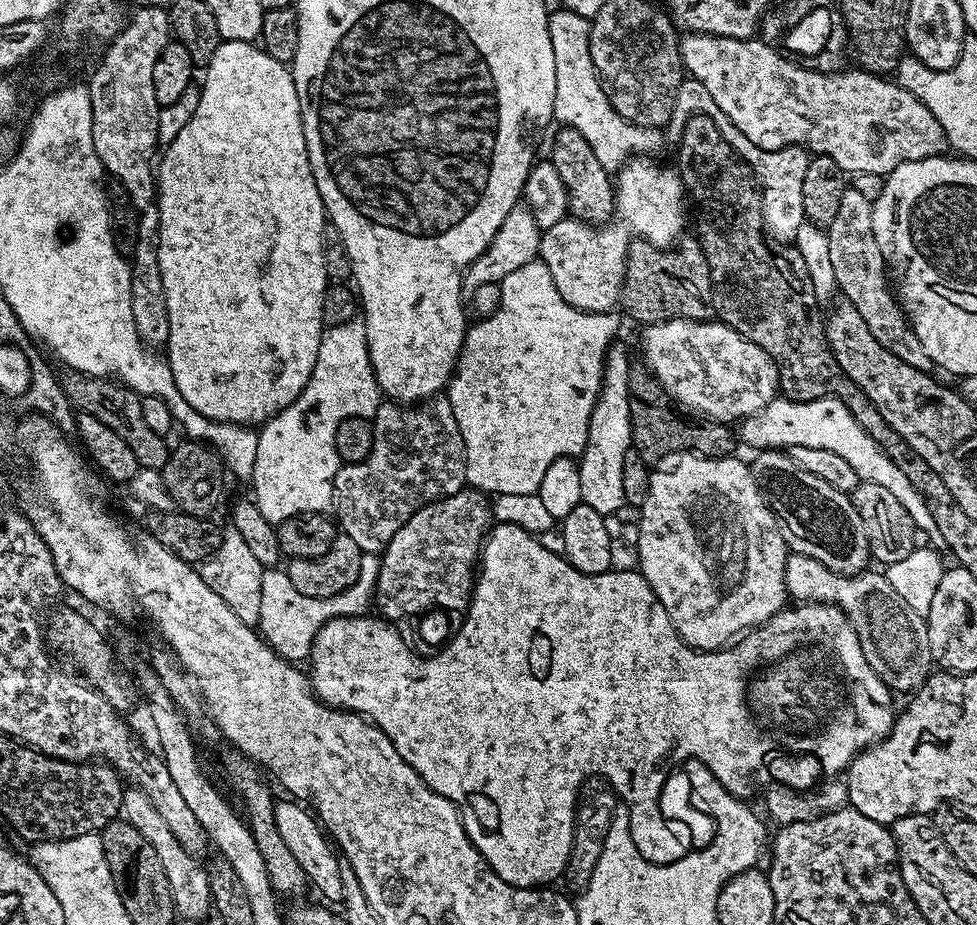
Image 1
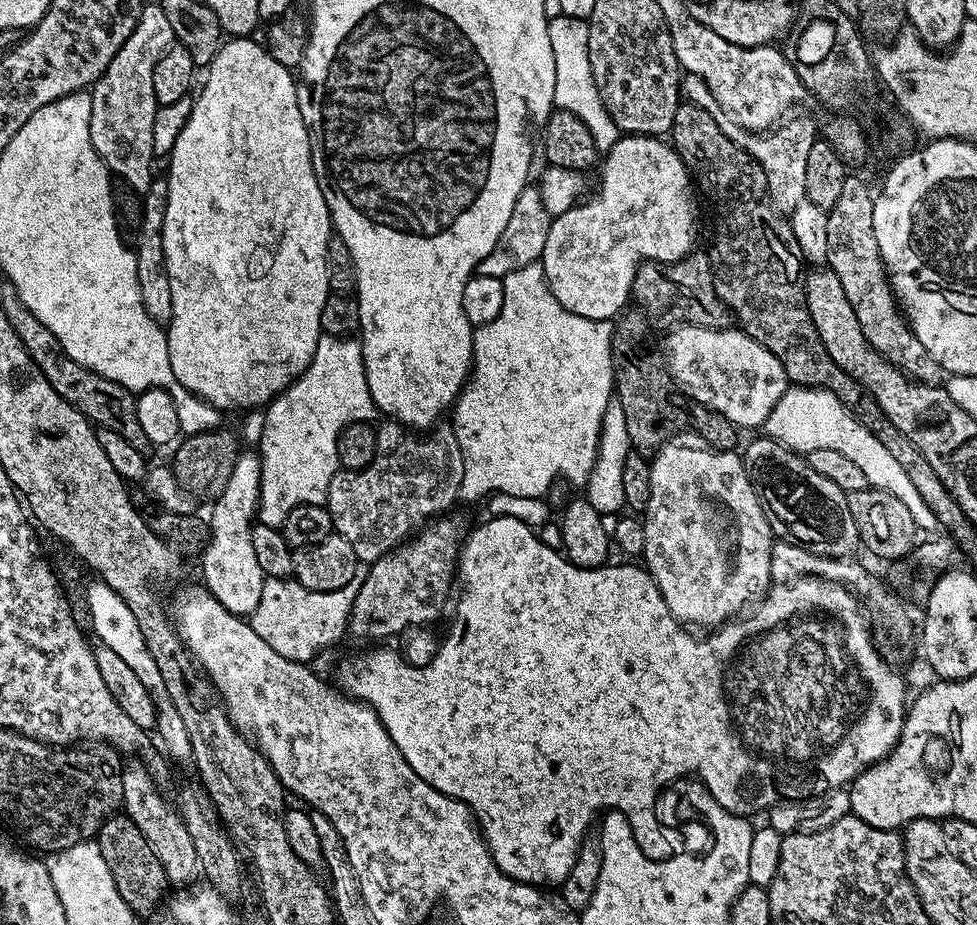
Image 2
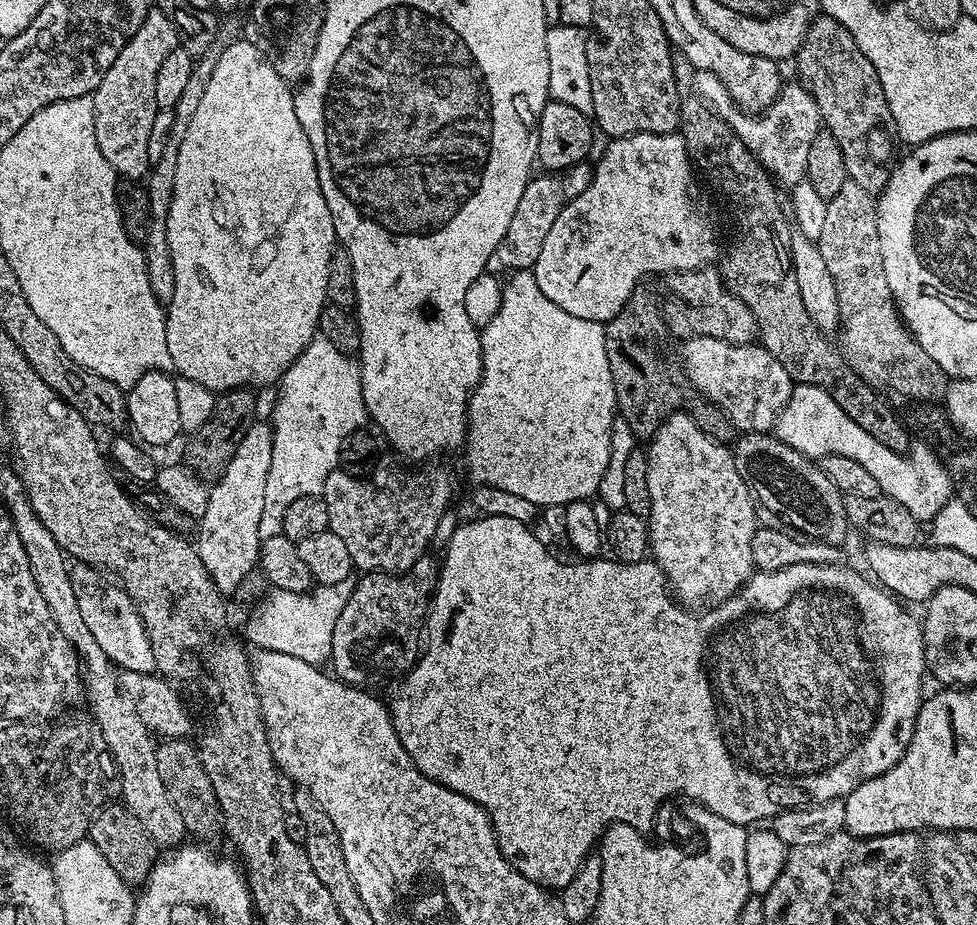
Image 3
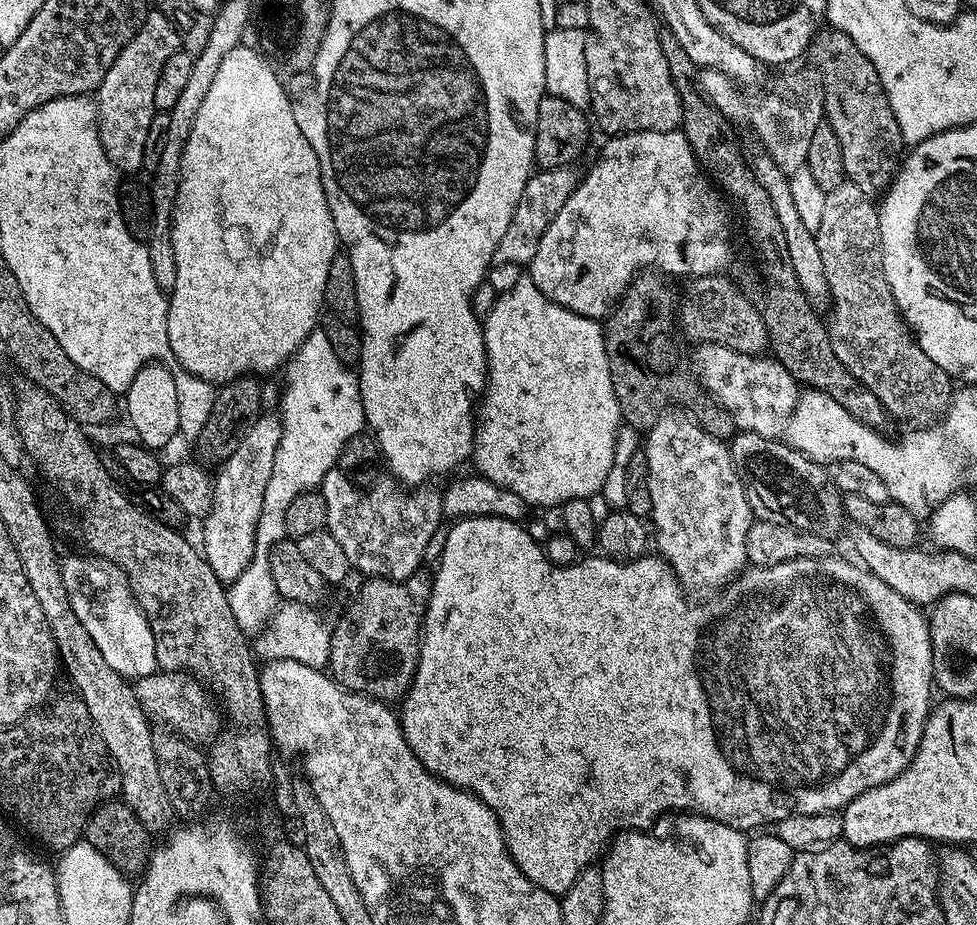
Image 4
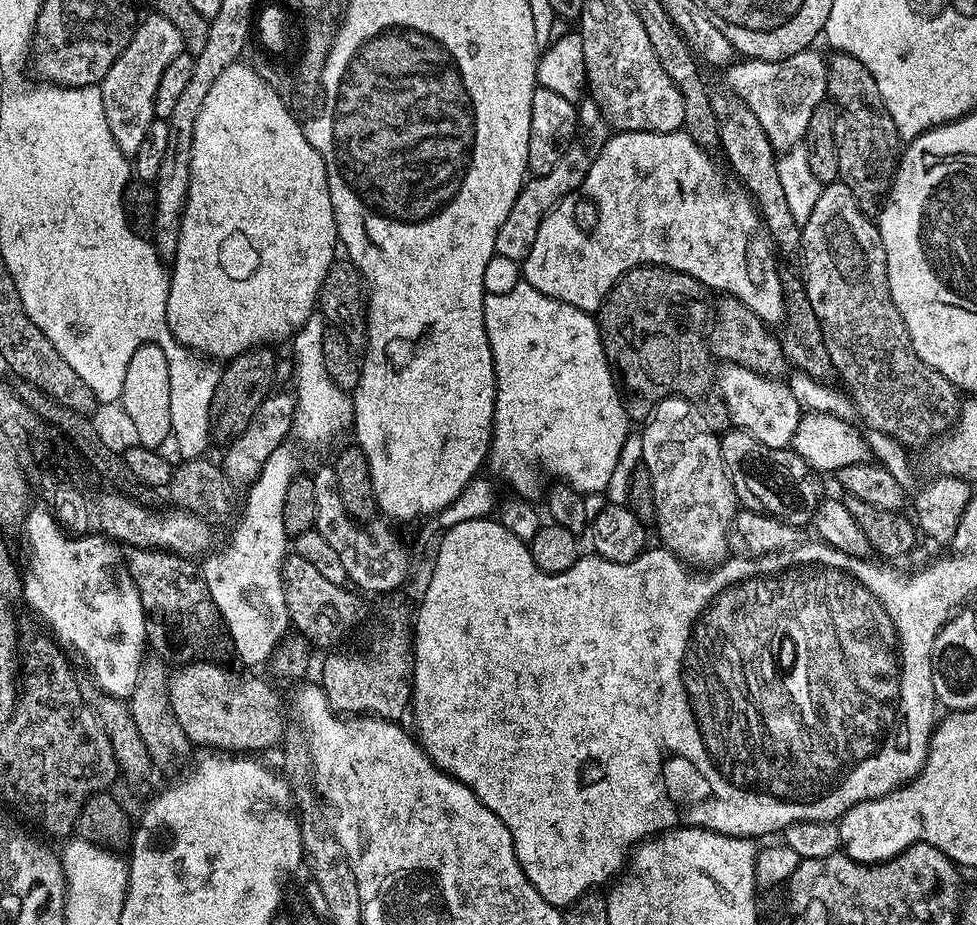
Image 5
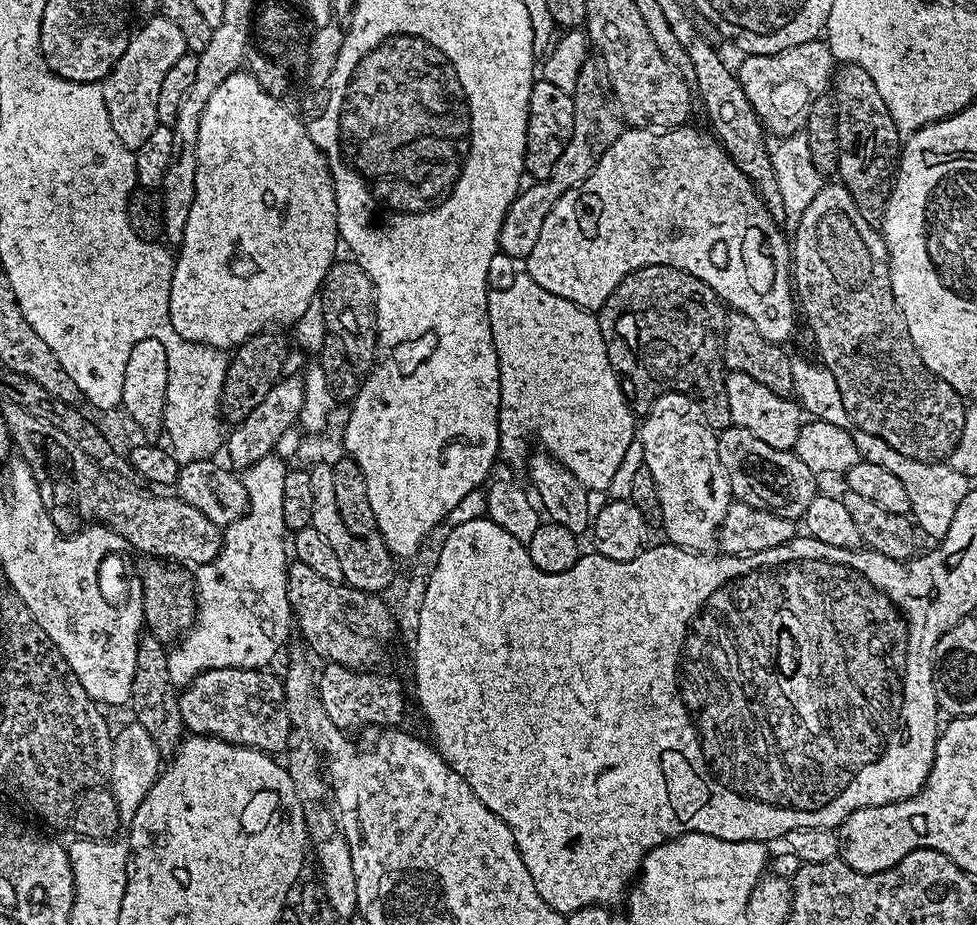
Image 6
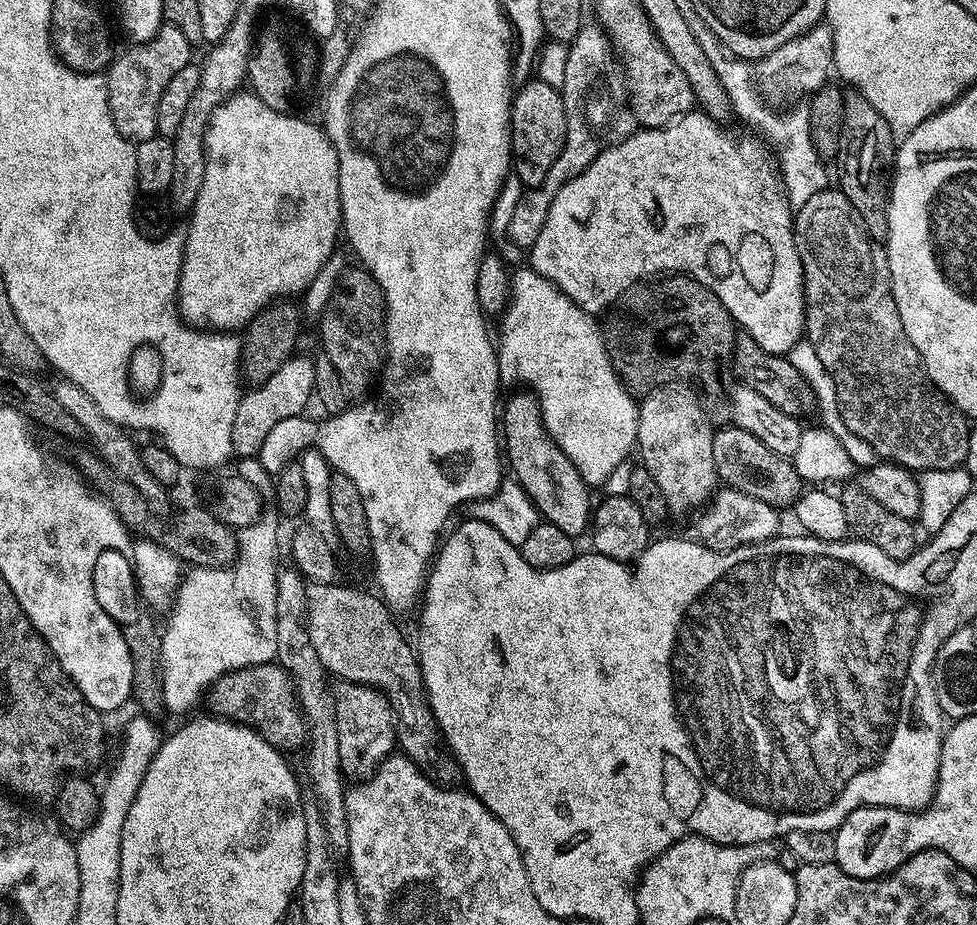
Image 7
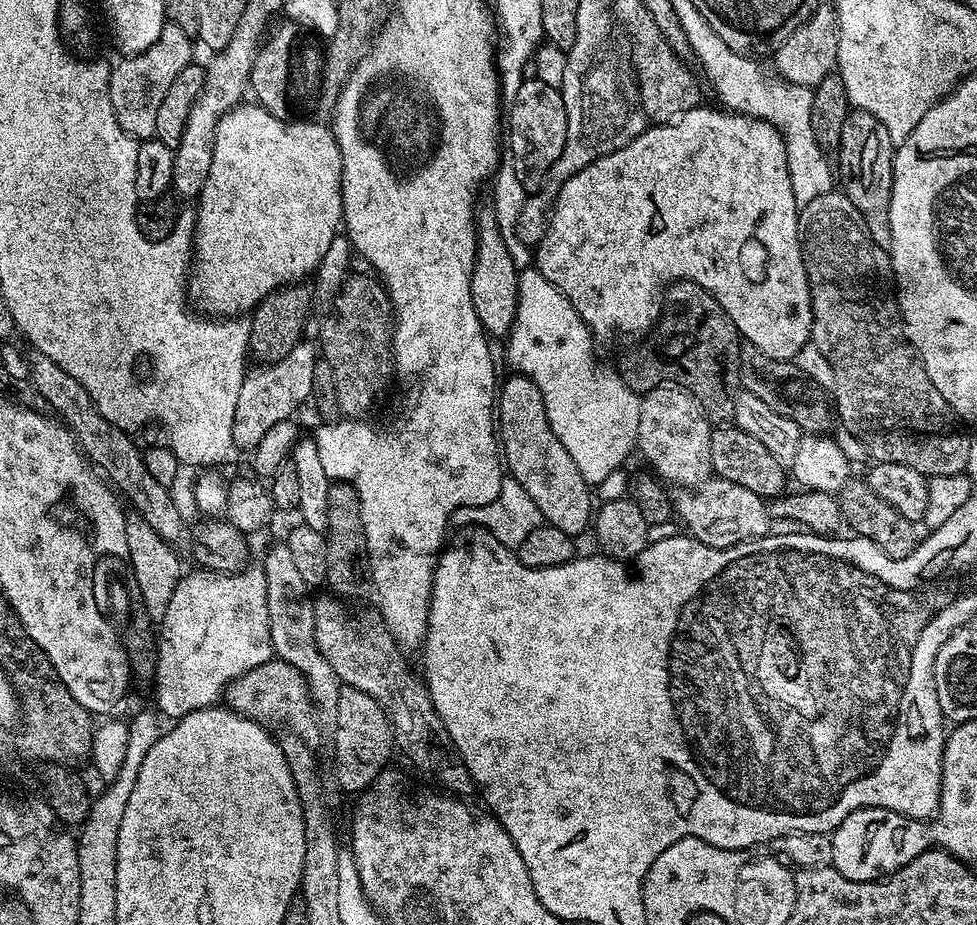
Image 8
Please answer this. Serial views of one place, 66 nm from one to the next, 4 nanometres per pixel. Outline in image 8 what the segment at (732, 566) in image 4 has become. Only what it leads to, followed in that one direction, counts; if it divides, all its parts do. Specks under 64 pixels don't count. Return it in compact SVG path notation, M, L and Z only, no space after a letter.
M661 386L643 393L636 443L638 452L653 464L651 467L661 481L669 485L677 484L680 490L695 490L709 479L713 475L710 462L713 431L700 401L687 387Z

